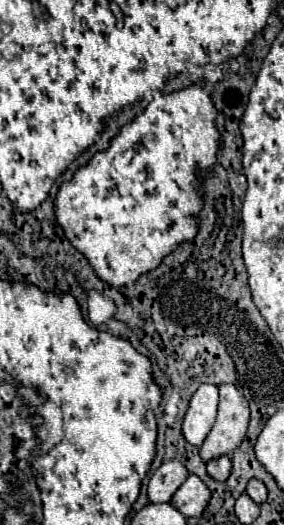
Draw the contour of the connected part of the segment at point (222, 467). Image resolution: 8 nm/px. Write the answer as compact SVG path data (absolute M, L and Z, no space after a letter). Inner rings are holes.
M220 456L220 458L214 458L208 462L208 474L214 478L214 480L228 480L232 472L232 460L228 456Z

